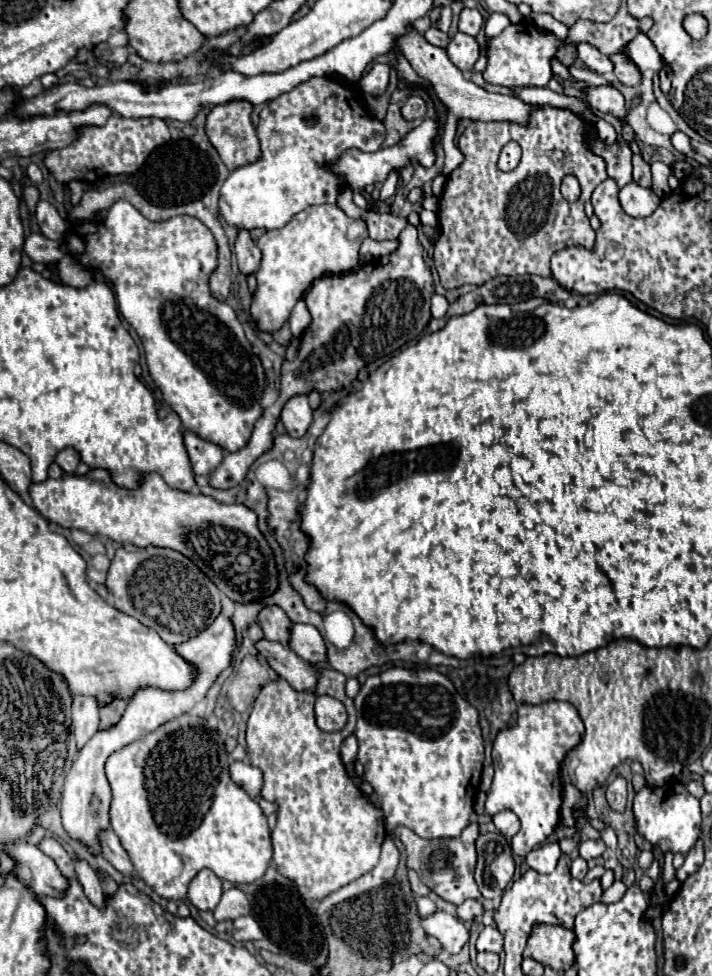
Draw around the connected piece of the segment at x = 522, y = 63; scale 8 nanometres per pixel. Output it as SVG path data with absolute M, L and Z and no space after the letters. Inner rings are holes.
M530 21L508 25L498 37L490 41L488 67L484 71L484 79L488 83L504 87L544 87L554 77L550 69L550 59L554 57L562 43L564 41L560 41L556 35L546 35Z

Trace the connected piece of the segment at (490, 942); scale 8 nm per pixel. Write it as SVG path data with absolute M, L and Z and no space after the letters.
M484 927L478 941L476 941L476 949L478 951L492 951L492 953L500 953L502 951L502 943L504 937L500 935L500 931L496 927Z

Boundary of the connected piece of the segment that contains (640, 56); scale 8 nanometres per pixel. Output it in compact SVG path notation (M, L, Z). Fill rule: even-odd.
M642 31L632 39L632 43L628 43L628 47L624 47L624 55L628 55L628 59L632 59L632 63L636 63L640 71L658 73L658 69L662 69L664 65L660 53L656 51L656 45Z

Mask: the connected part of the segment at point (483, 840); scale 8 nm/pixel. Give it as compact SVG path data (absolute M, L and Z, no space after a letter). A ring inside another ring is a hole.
M482 833L476 841L478 865L476 883L484 899L502 897L506 885L514 877L512 849L502 833Z

